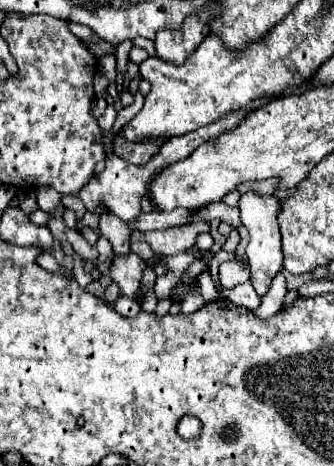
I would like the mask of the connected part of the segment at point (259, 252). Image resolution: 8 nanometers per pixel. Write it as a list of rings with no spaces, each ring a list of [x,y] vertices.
[[[246,192],[238,200],[242,224],[250,232],[250,242],[246,246],[246,256],[250,260],[250,284],[254,286],[258,296],[264,296],[268,292],[272,278],[282,268],[282,244],[280,244],[280,228],[278,228],[280,206],[282,206],[280,198],[276,198],[276,196],[260,196],[256,192]]]

